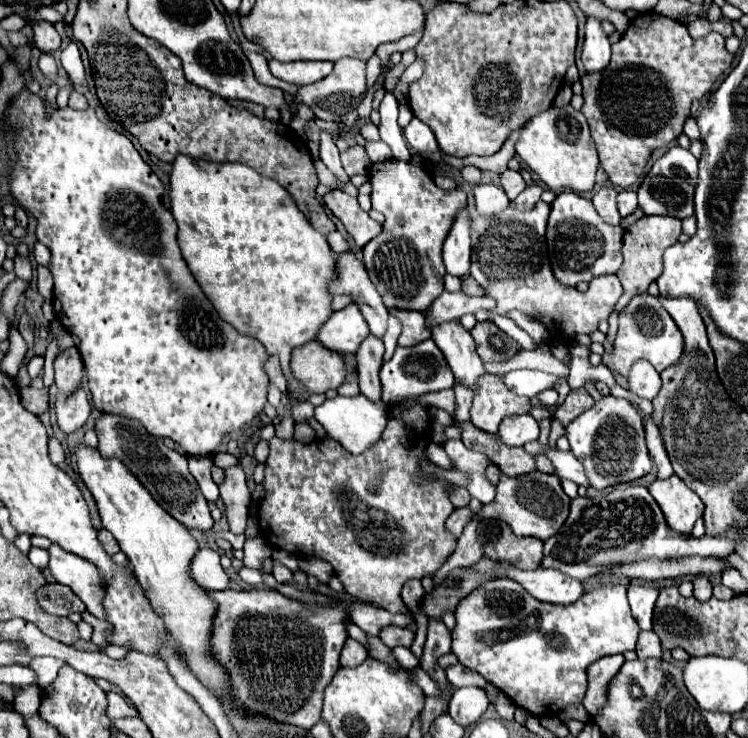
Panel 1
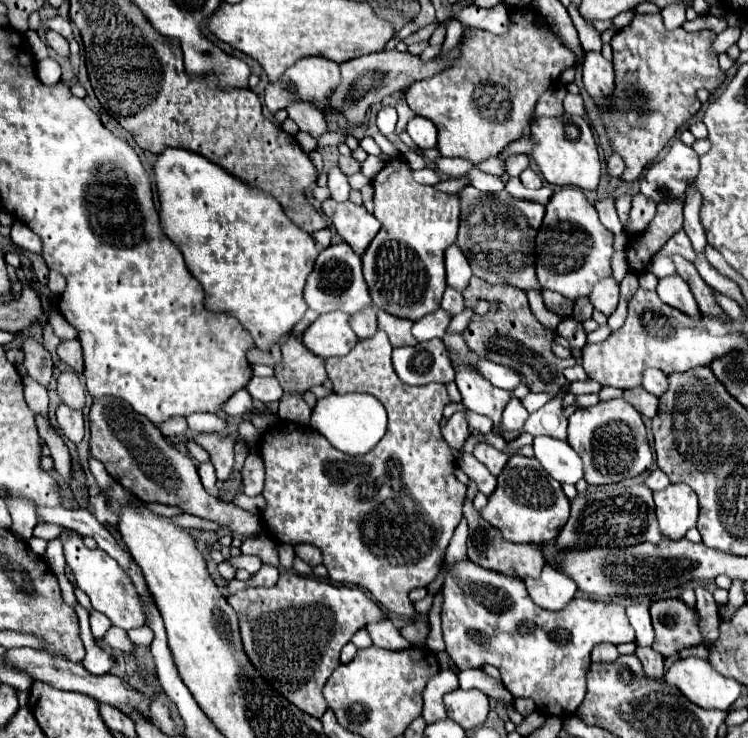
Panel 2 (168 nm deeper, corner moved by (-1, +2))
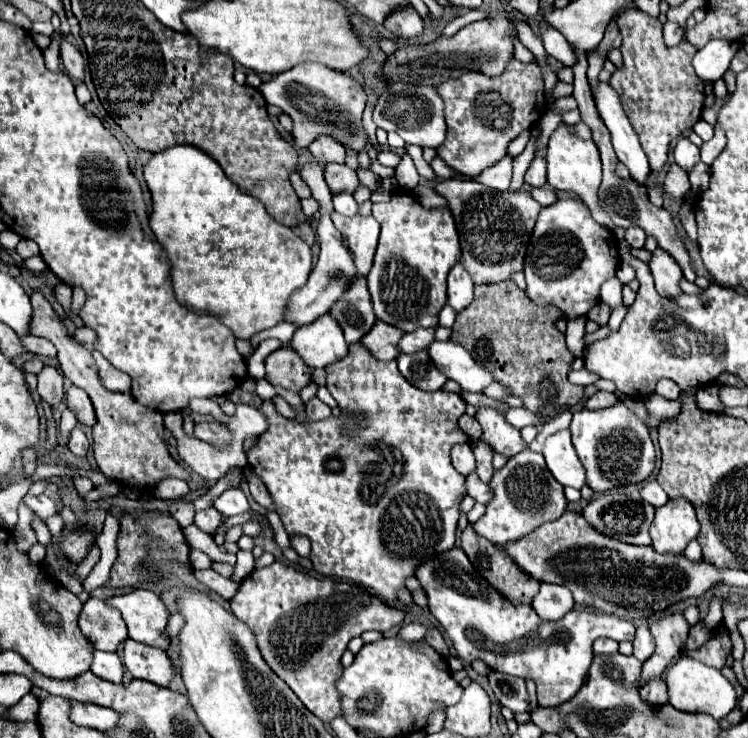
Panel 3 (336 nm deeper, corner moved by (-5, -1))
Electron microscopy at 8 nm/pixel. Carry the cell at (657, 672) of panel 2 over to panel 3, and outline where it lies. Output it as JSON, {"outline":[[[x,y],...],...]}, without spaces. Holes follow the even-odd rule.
{"outline":[[[652,680],[644,688],[640,688],[642,700],[650,702],[650,706],[664,706],[668,702],[666,694],[666,684],[662,680]]]}

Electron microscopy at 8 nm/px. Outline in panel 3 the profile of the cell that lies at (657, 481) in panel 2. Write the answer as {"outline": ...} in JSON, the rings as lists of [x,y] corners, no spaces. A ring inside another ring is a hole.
{"outline":[[[656,480],[646,482],[646,484],[644,484],[644,488],[640,490],[640,496],[642,496],[648,504],[652,504],[654,508],[660,508],[660,506],[664,506],[664,504],[668,502],[666,492],[660,488],[660,484],[658,484]]]}

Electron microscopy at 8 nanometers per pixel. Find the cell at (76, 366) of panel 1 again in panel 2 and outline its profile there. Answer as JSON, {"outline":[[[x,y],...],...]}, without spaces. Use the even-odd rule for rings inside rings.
{"outline":[[[62,371],[56,381],[58,381],[60,399],[72,409],[82,409],[86,391],[84,391],[84,383],[80,375],[76,371]]]}

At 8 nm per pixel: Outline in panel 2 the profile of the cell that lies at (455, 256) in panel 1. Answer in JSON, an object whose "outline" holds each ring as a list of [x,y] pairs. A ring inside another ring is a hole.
{"outline":[[[450,245],[446,251],[446,281],[450,287],[464,291],[468,285],[468,279],[472,277],[468,259],[464,257],[462,249],[458,249],[458,245]]]}

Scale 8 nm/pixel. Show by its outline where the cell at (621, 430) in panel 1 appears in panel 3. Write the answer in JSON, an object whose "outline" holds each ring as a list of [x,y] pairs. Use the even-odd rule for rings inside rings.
{"outline":[[[622,402],[602,410],[582,408],[574,412],[570,432],[576,454],[586,470],[586,484],[594,492],[644,482],[654,470],[656,452],[650,440],[648,426],[640,422],[634,412],[630,412]]]}

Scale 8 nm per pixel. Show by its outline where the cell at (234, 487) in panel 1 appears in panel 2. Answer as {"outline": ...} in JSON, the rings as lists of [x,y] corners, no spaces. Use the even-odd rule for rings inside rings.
{"outline":[[[198,433],[194,435],[194,441],[210,453],[218,481],[228,481],[234,467],[234,441],[216,433]]]}

